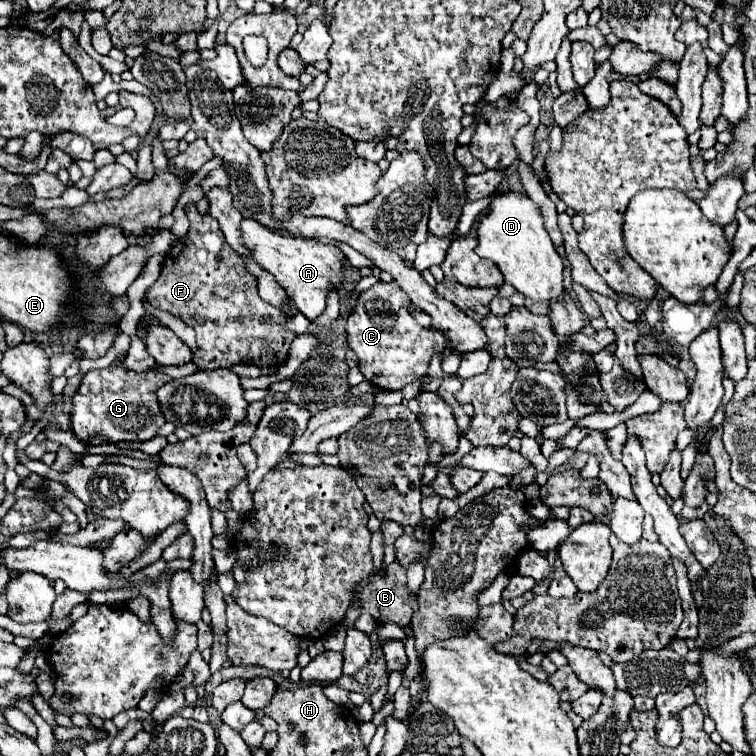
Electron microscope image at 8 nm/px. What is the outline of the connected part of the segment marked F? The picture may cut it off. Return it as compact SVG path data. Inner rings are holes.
M194 203L184 207L190 229L174 243L164 257L164 267L158 281L148 289L148 301L160 309L180 317L196 331L194 363L198 369L218 369L234 365L258 365L266 369L280 367L290 357L290 345L296 333L286 329L286 323L298 313L292 301L284 309L266 303L258 295L258 279L246 269L244 257L226 247L220 253L206 249L204 241L224 241L218 223L200 215Z

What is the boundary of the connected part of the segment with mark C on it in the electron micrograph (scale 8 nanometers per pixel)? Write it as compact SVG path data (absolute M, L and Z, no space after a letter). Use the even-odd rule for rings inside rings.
M378 281L358 297L354 311L346 321L348 347L358 355L360 371L364 377L380 389L404 389L406 383L422 377L432 355L444 349L444 335L440 331L418 325L408 311L408 303L410 297L406 297L396 281Z

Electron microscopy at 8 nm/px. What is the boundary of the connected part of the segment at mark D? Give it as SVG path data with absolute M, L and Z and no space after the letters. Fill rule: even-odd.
M516 191L498 193L490 203L490 213L478 225L478 255L496 263L504 281L510 283L518 293L532 301L552 303L564 301L564 275L562 259L554 249L550 235L542 225L538 207Z

